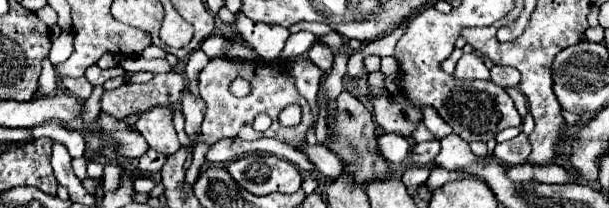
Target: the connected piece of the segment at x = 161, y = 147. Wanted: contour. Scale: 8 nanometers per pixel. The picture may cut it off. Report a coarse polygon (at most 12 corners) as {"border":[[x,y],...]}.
{"border":[[155,107],[141,115],[141,135],[163,155],[181,143],[173,111]]}

